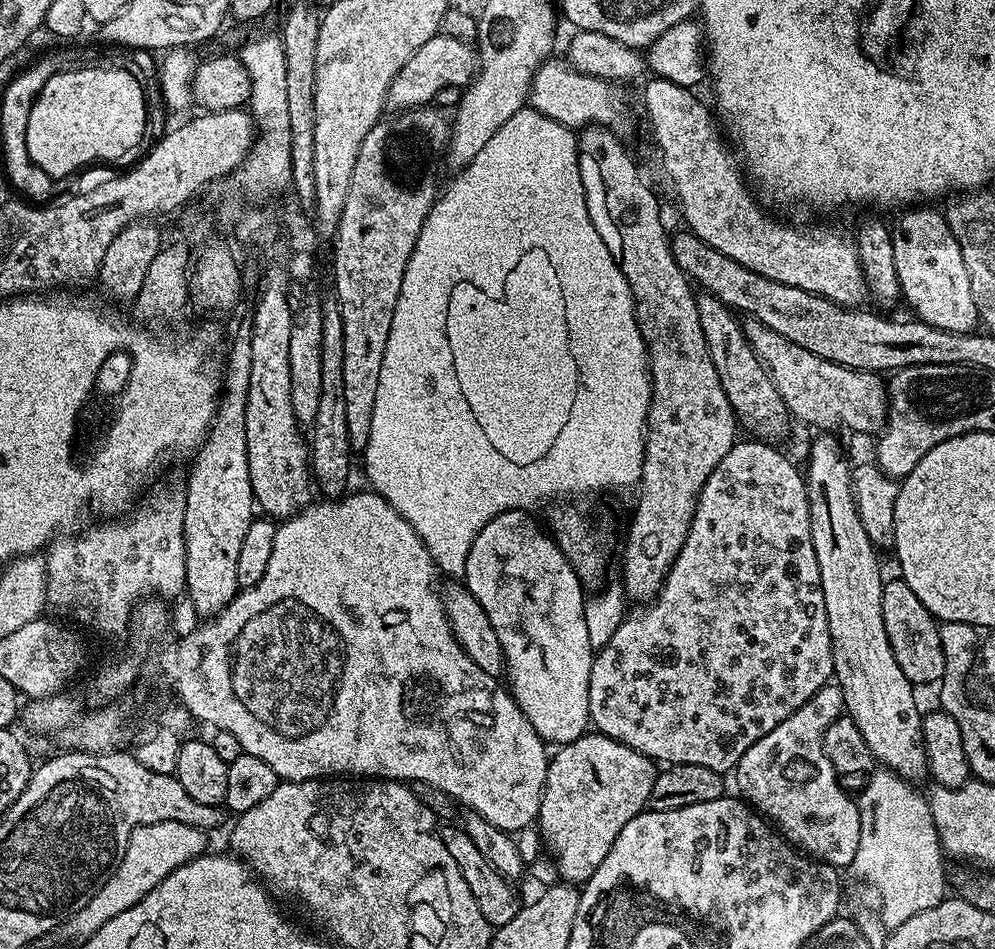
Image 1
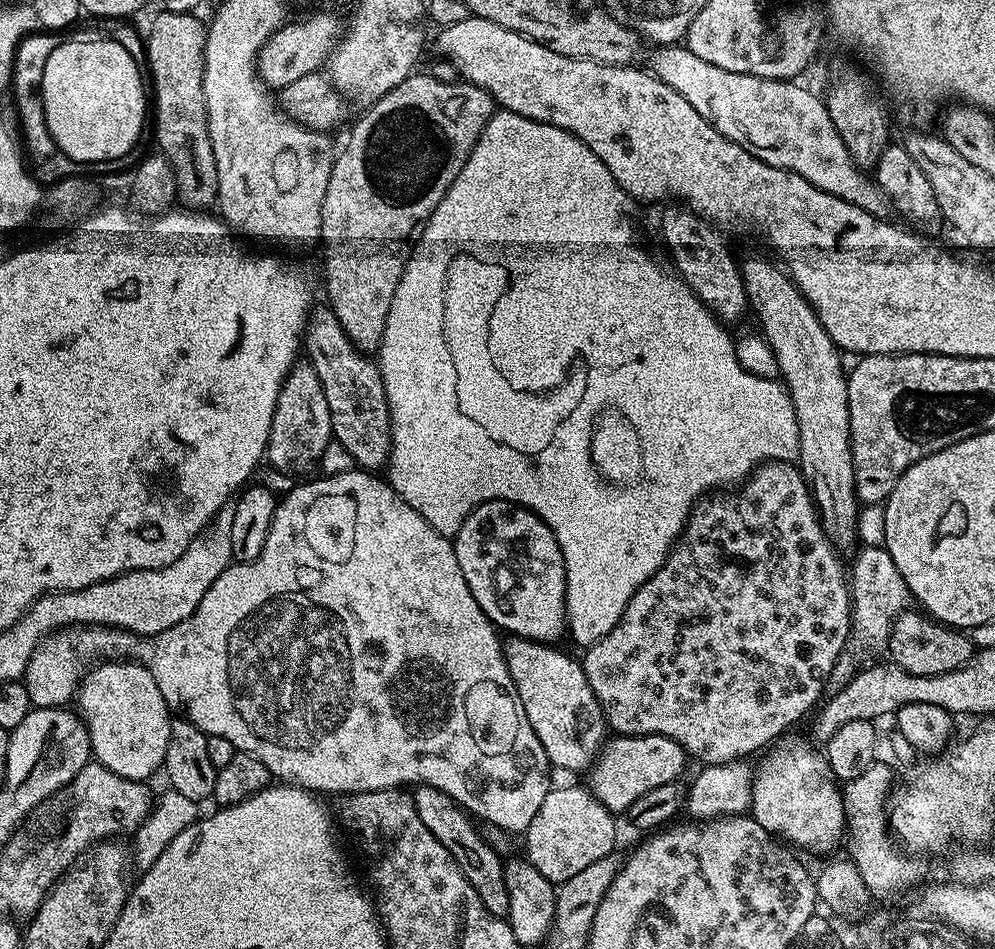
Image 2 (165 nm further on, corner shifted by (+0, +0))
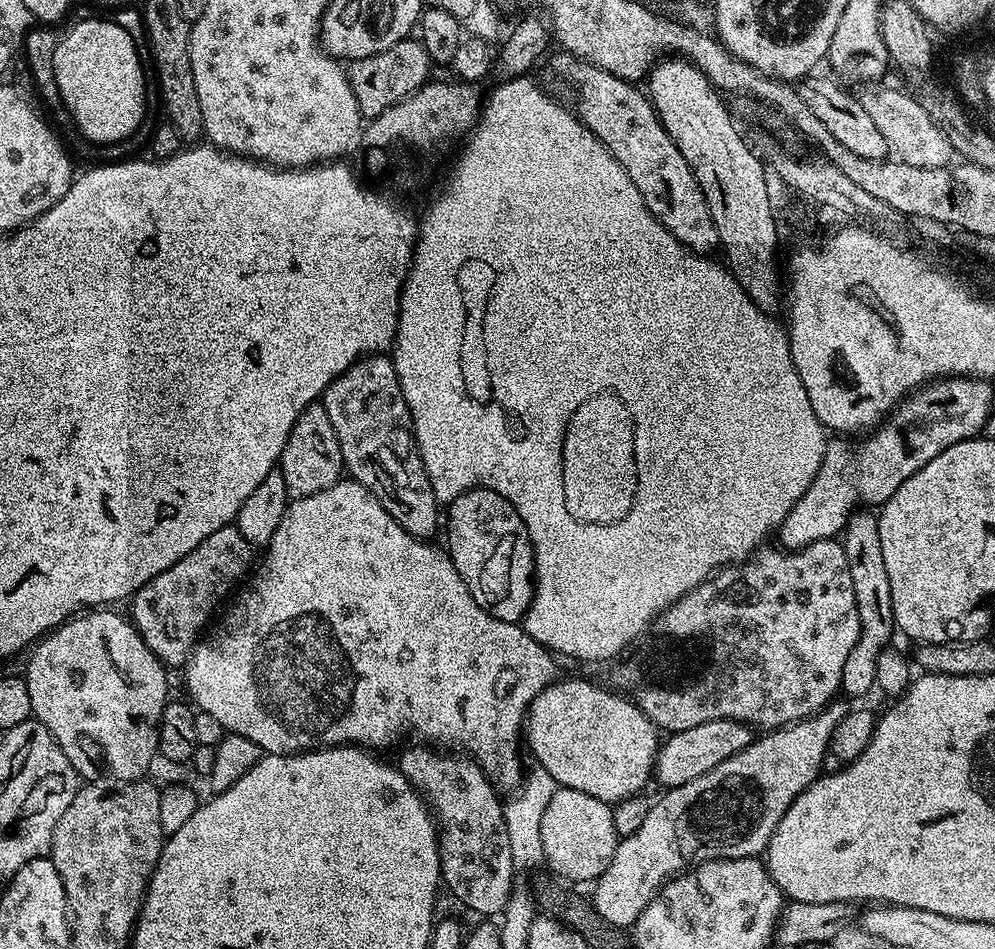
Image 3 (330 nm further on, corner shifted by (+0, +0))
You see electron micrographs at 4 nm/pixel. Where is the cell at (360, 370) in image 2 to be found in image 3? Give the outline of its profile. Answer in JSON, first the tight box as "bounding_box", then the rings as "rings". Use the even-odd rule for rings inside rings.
{"bounding_box":[322,354,438,540],"rings":[[[369,354],[363,360],[356,361],[337,380],[330,382],[330,386],[324,391],[322,403],[326,414],[330,414],[330,422],[334,426],[334,434],[338,434],[338,446],[342,446],[342,458],[344,459],[347,475],[355,480],[357,484],[374,493],[378,498],[378,502],[382,502],[384,509],[402,526],[402,530],[406,530],[411,536],[417,536],[420,540],[432,538],[432,535],[436,532],[436,508],[438,509],[438,501],[432,489],[432,484],[428,480],[426,466],[422,462],[420,451],[416,449],[416,435],[412,433],[412,415],[406,406],[406,398],[402,394],[402,386],[398,382],[398,374],[394,370],[391,359],[384,354]]]}

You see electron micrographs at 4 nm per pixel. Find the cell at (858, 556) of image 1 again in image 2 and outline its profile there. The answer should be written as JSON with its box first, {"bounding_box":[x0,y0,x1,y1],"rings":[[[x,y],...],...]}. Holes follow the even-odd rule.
{"bounding_box":[740,256,858,550],"rings":[[[764,256],[746,257],[740,264],[740,277],[744,279],[751,311],[756,311],[760,319],[764,340],[780,367],[782,383],[796,408],[800,435],[799,470],[812,490],[824,532],[837,549],[843,550],[856,540],[858,507],[847,406],[848,376],[846,368],[840,365],[841,349],[836,347],[830,334],[826,334],[799,286],[775,259],[772,260]]]}

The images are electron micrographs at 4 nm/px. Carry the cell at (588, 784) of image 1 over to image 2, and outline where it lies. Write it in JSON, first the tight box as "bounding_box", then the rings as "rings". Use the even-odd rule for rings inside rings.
{"bounding_box":[587,736,686,814],"rings":[[[621,736],[603,745],[602,755],[587,773],[587,787],[613,814],[627,813],[628,807],[642,794],[650,794],[657,786],[677,783],[684,772],[686,753],[674,738],[665,736]]]}

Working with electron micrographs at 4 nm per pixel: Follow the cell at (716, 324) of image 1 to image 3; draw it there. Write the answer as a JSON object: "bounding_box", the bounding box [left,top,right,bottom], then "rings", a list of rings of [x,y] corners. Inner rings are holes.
{"bounding_box":[552,54,720,254],"rings":[[[559,54],[552,60],[552,72],[564,84],[573,88],[572,96],[576,99],[574,111],[576,119],[581,120],[593,134],[604,143],[610,150],[610,154],[630,174],[630,182],[638,186],[638,194],[642,194],[644,205],[682,242],[691,252],[701,254],[712,254],[720,248],[718,230],[714,230],[714,218],[710,218],[710,206],[706,206],[706,198],[702,194],[700,184],[694,178],[686,158],[682,158],[682,150],[670,138],[670,134],[664,129],[664,123],[660,115],[656,113],[656,107],[652,105],[651,99],[643,91],[640,92],[635,83],[623,80],[598,66],[588,64],[584,60],[577,60],[575,56]]]}

